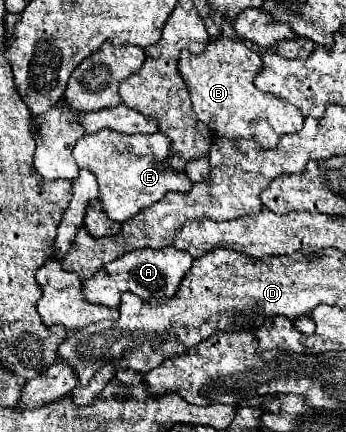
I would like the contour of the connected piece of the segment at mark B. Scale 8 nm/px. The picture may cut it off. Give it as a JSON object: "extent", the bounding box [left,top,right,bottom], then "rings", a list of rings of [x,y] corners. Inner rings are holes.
{"extent":[178,39,304,147],"rings":[[[216,39],[206,45],[200,55],[182,49],[178,71],[184,79],[192,109],[198,119],[212,129],[216,137],[254,139],[262,147],[276,147],[284,133],[296,133],[304,124],[304,117],[291,103],[264,93],[254,85],[254,75],[260,71],[260,55],[246,43],[234,39]]]}

